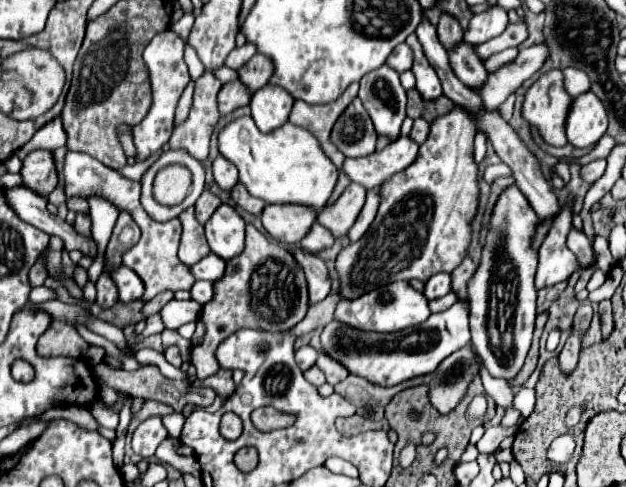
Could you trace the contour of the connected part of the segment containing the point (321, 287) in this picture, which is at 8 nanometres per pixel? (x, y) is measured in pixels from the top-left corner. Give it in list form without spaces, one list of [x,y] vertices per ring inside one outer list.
[[[291,248],[291,254],[295,256],[295,260],[303,266],[307,282],[309,282],[309,302],[321,302],[323,298],[327,298],[327,294],[331,292],[331,278],[329,278],[329,270],[323,258],[319,258],[317,254],[305,252],[303,248]]]

